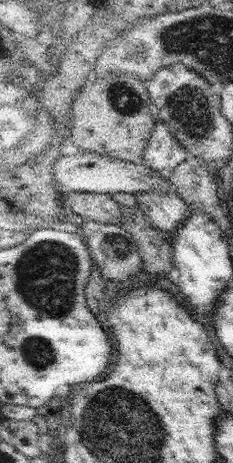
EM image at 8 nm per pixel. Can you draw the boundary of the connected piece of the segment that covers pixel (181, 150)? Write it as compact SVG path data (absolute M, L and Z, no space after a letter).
M158 121L156 127L143 162L152 170L162 173L171 170L174 173L191 156L184 145L172 134L168 123Z

